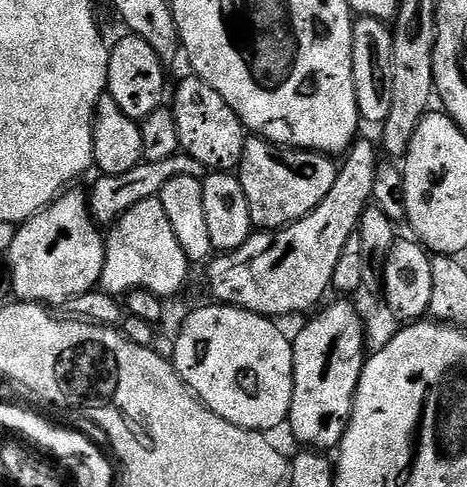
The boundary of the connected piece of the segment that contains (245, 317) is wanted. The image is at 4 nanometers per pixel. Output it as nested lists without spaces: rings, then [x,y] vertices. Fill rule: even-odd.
[[[209,304],[194,310],[186,318],[174,342],[172,365],[182,381],[216,416],[245,430],[271,432],[290,417],[294,387],[294,348],[289,337],[282,335],[277,321],[242,310],[238,306]]]

